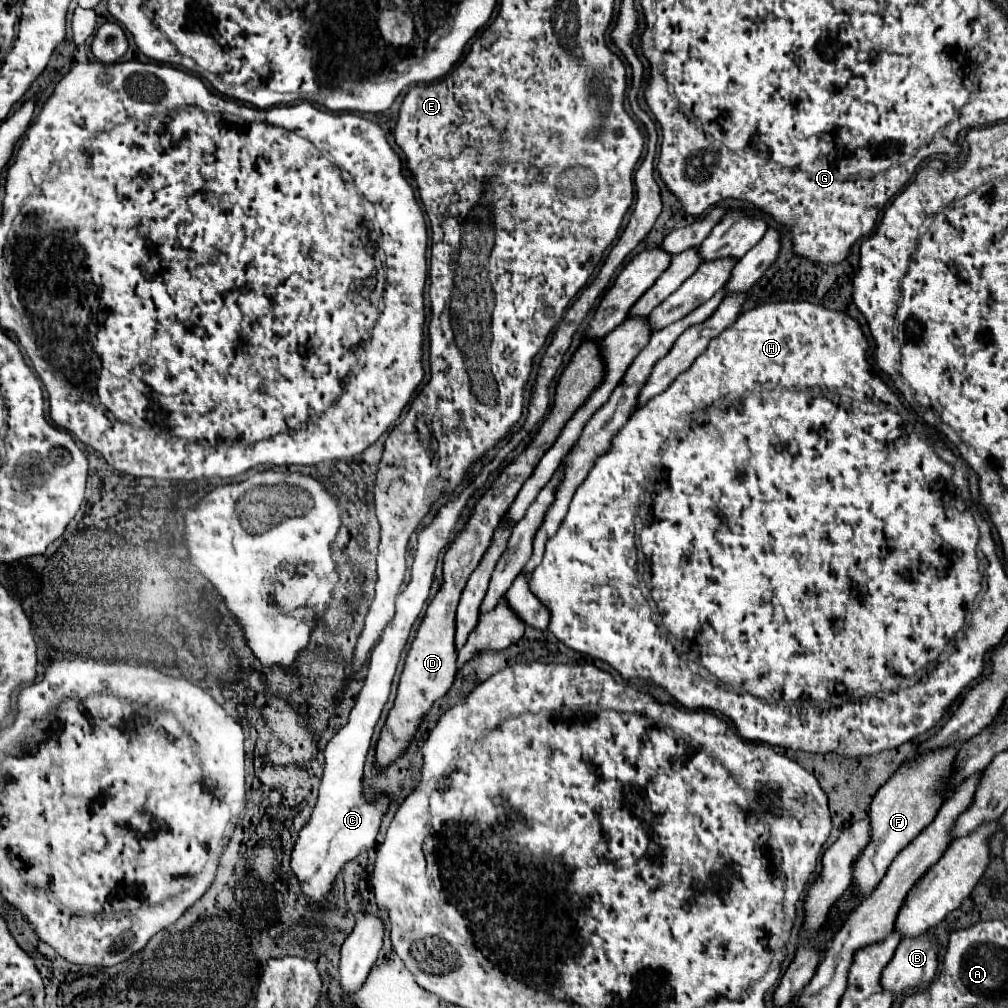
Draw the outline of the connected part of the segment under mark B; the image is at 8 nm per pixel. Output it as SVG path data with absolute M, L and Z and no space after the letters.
M930 928L924 934L914 936L914 938L902 938L902 942L896 948L894 958L882 972L882 986L894 994L906 992L908 988L912 988L912 990L928 988L928 984L932 982L932 978L938 970L938 952L940 952L940 942L934 936L934 928Z

